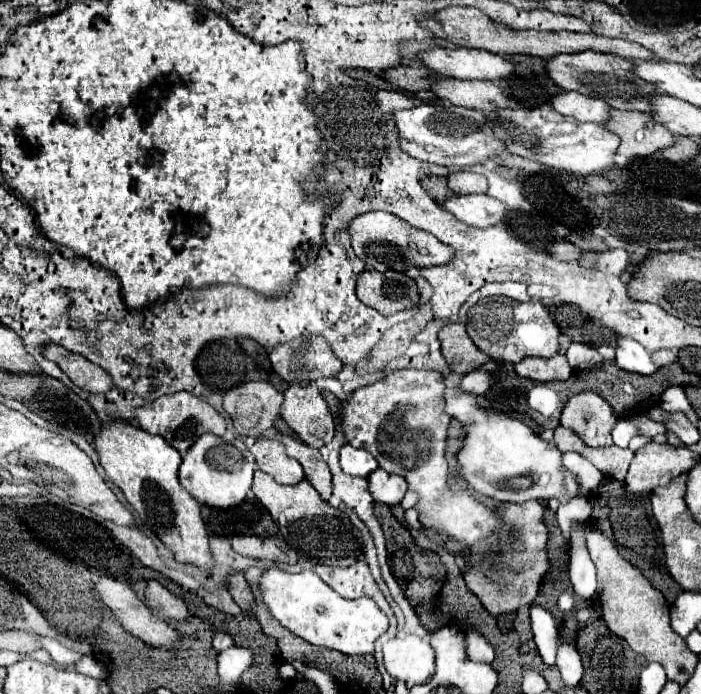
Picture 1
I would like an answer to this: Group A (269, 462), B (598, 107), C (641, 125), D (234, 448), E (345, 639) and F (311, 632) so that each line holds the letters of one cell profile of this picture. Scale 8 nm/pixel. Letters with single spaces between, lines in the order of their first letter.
A
B
C
D
E F

